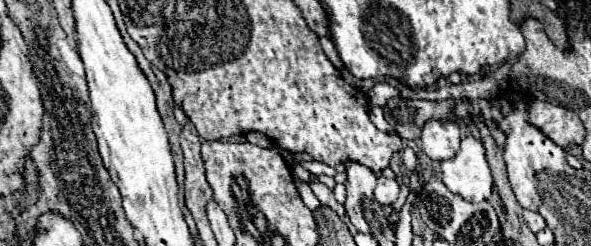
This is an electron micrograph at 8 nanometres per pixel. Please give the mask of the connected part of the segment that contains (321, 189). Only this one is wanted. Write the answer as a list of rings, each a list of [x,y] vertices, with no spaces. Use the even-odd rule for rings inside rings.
[[[309,181],[308,184],[311,187],[313,193],[323,205],[328,205],[337,213],[339,217],[345,216],[345,207],[343,204],[337,202],[333,191],[331,191],[326,185],[319,181]]]

